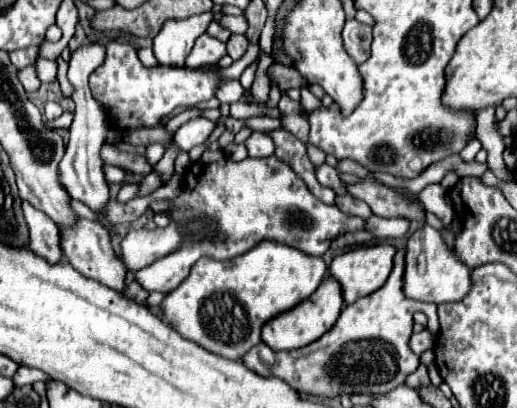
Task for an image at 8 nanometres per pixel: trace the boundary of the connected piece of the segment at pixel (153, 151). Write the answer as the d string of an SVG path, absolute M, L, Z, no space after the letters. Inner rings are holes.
M153 143L153 145L149 145L149 147L147 147L145 157L149 159L149 163L151 163L151 165L157 165L157 163L161 161L163 153L165 153L165 147L161 147L159 143Z

